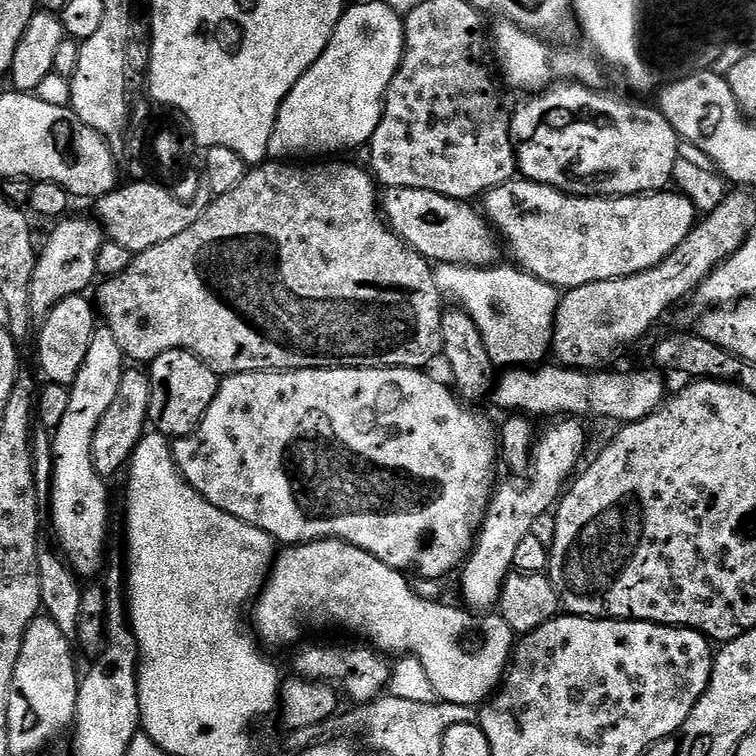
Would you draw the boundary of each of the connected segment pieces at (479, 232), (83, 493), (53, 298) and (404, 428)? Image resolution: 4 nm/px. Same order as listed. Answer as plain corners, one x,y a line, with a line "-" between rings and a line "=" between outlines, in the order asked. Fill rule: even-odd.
384,188
382,212
386,223
408,247
429,262
490,268
501,263
502,244
483,211
471,203
446,198
430,190
=
107,326
97,327
94,338
90,338
90,350
86,350
86,362
82,362
78,378
74,378
68,388
70,403
66,415
51,433
54,454
54,474
50,489
52,524
60,539
59,551
81,578
99,577
105,567
104,547
108,544
108,515
112,508
108,505
105,477
100,476
94,466
92,447
98,424
102,422
106,410
110,410
113,405
114,398
118,395
118,386
122,386
125,367
126,357
122,346
118,346
118,341
114,338
114,330
=
76,216
73,220
64,218
55,225
56,228
48,236
48,241
39,249
34,278
30,282
30,306
36,318
48,316
58,302
71,296
87,293
92,279
97,279
99,252
106,241
106,233
95,219
87,220
84,216
=
299,368
293,372
243,372
242,374
226,376
221,379
218,394
214,398
214,402
210,404
210,410
206,410
202,422
189,436
181,436
172,444
172,457
175,458
180,473
184,475
186,482
190,482
190,486
194,486
194,490
198,490
198,494
202,494
202,498
206,498
206,502
218,506
218,510
222,510
226,514
234,514
234,518
238,518
250,526
258,526
258,530
266,530
266,534
270,534
272,539
281,545
309,544
312,540
344,540
347,544
353,544
370,554
374,554
374,558
386,562
386,566
399,568
405,574
411,573
411,568
416,568
417,577
423,578
425,581
440,582
444,580
443,576
450,575
452,571
455,573
463,565
472,550
472,545
476,543
486,506
492,500
494,491
492,471
495,470
496,464
498,468
498,444
494,439
494,428
492,432
491,426
486,421
479,420
468,409
471,407
461,403
447,383
445,383
446,385
439,384
434,377
427,376
428,374
427,371
419,368

